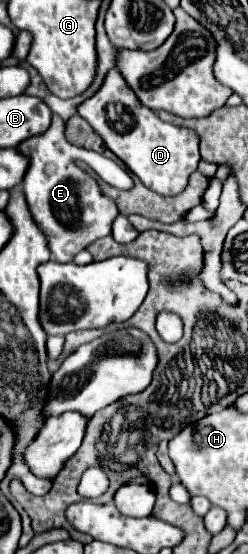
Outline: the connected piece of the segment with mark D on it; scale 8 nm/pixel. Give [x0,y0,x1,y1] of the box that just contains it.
[79,68,201,196]

